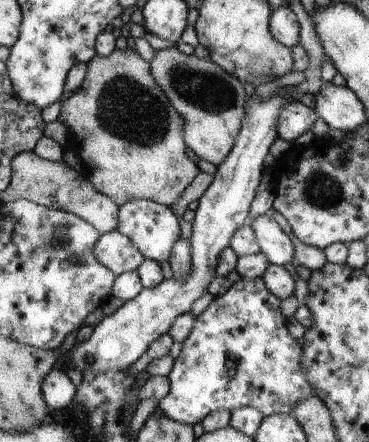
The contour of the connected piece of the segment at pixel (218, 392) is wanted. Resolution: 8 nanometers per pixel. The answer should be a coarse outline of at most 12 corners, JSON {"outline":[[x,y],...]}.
{"outline":[[240,277],[197,316],[160,411],[290,414],[317,395],[280,298]]}

